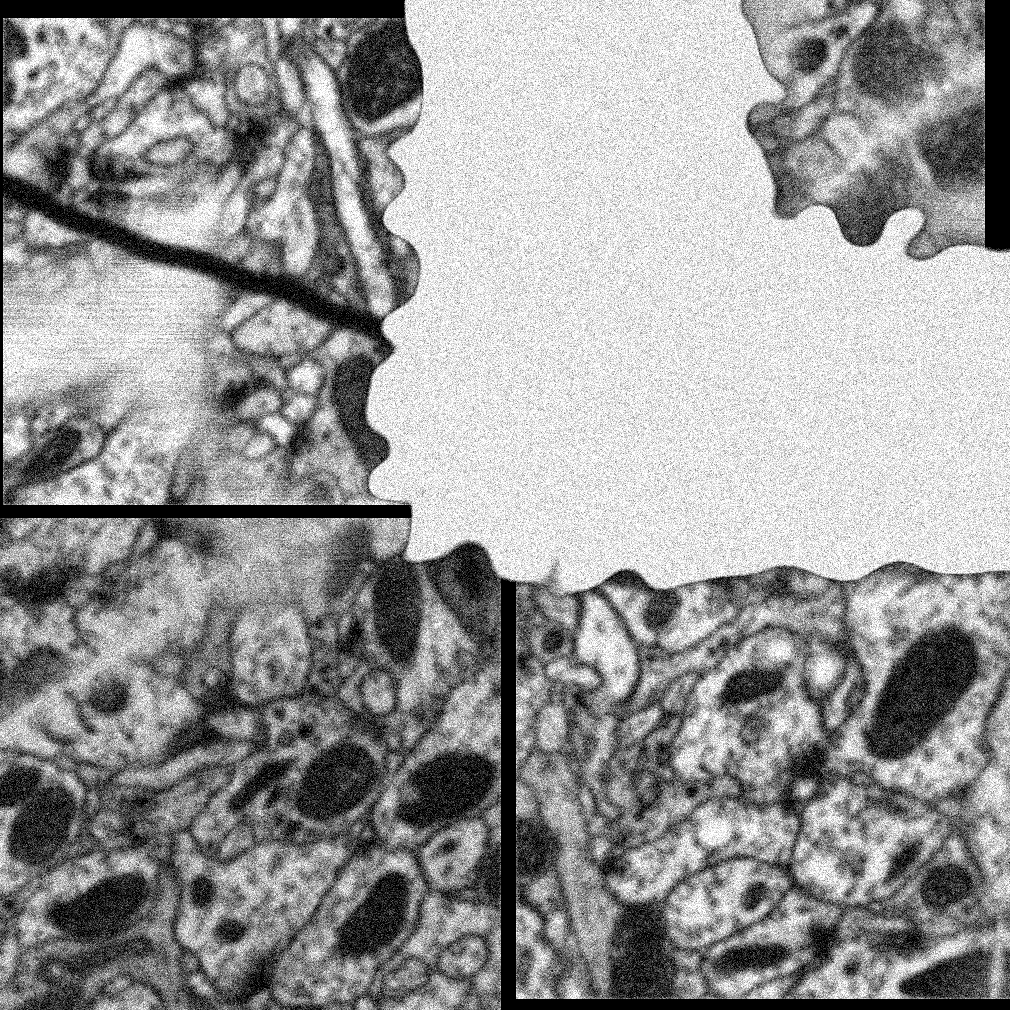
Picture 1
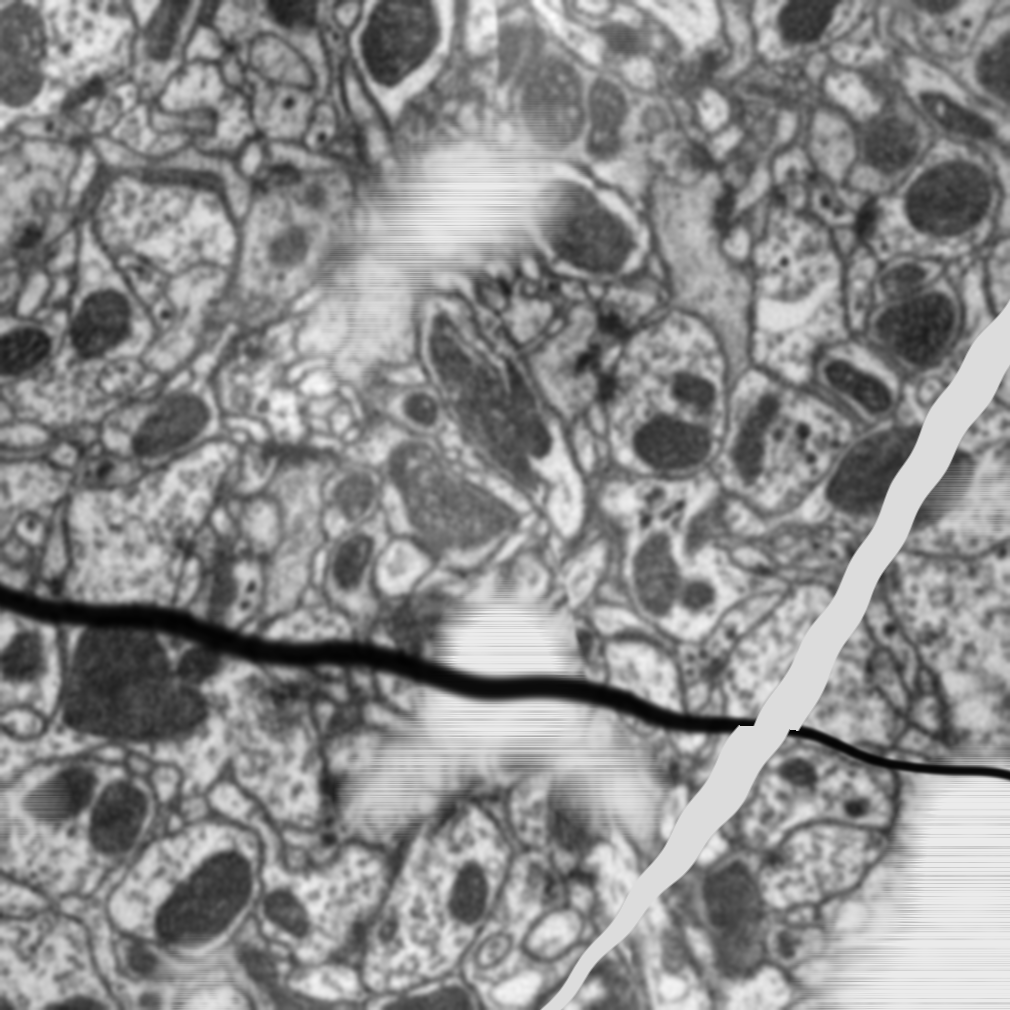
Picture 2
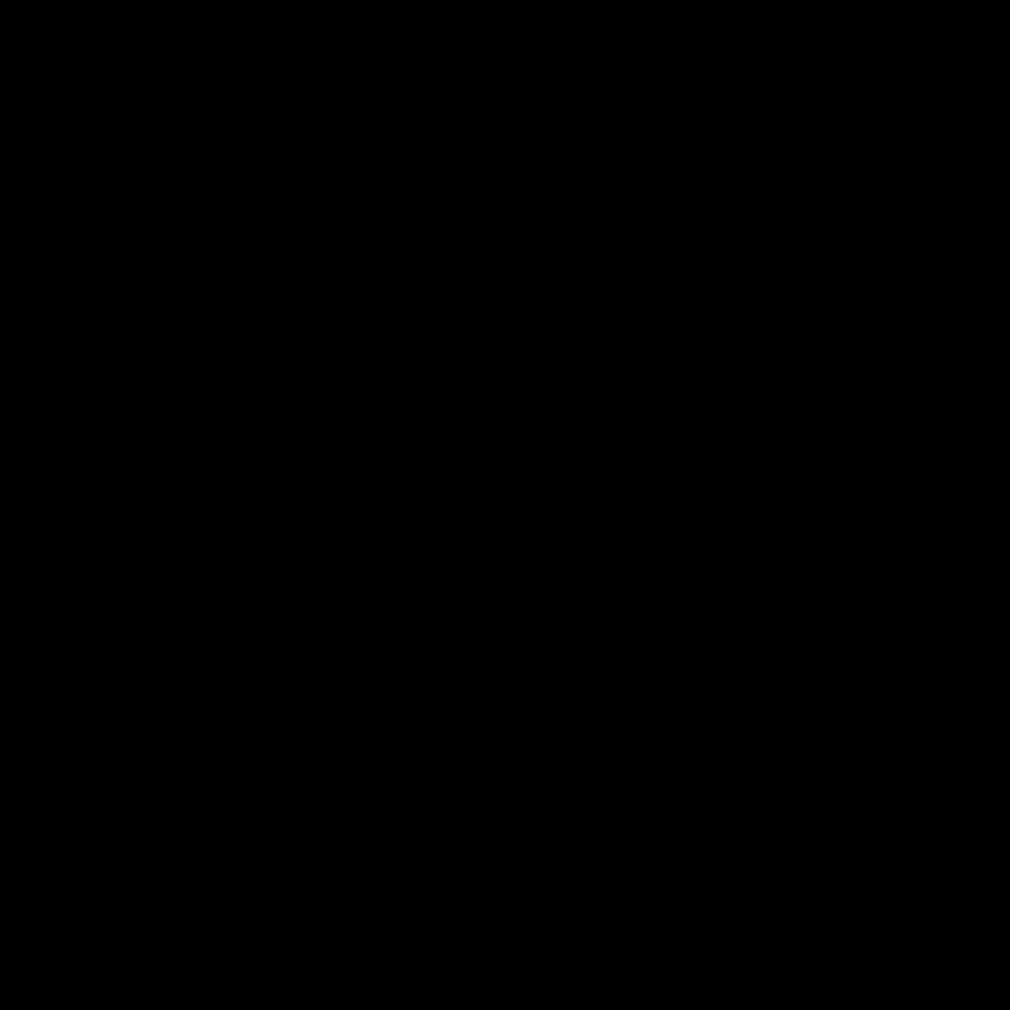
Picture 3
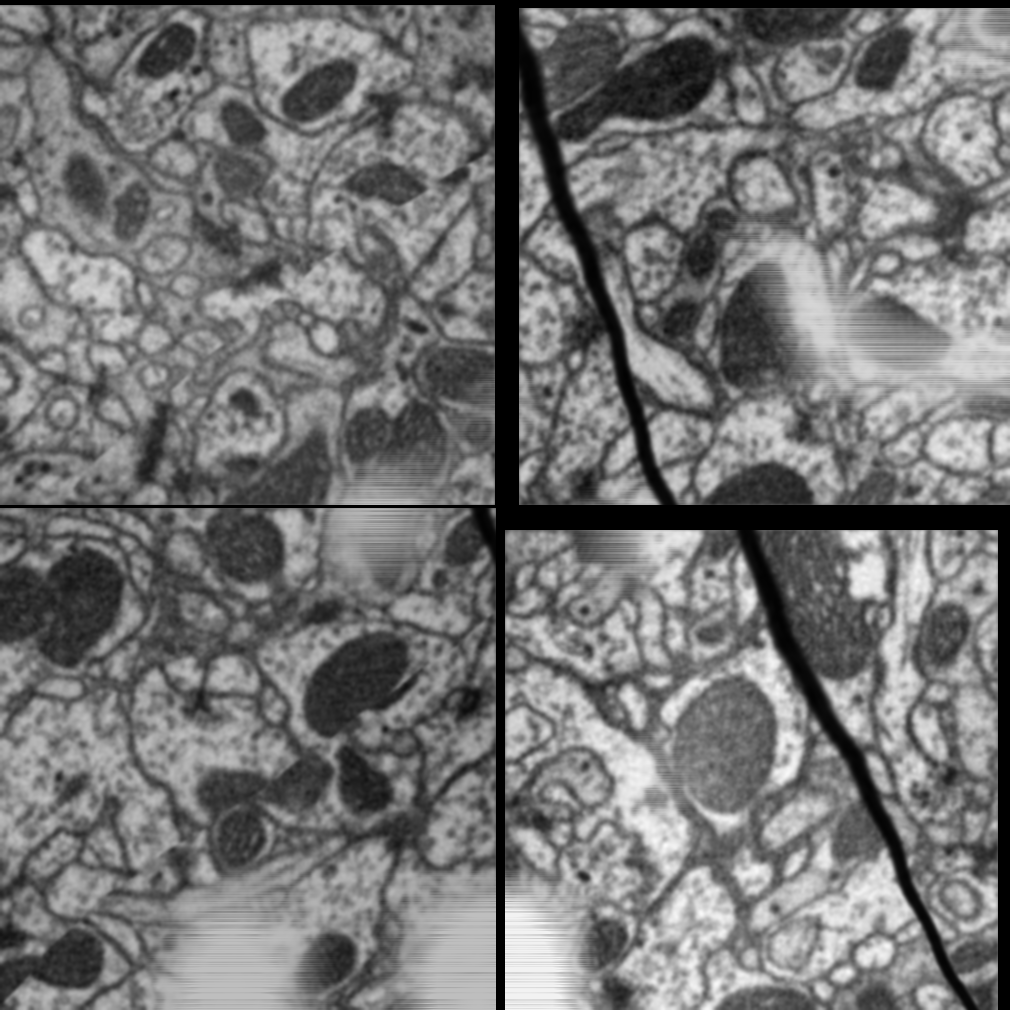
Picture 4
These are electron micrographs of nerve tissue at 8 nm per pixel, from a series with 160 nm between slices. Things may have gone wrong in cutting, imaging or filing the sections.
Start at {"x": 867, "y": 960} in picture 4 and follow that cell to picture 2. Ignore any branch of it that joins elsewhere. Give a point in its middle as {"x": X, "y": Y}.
{"x": 320, "y": 384}

